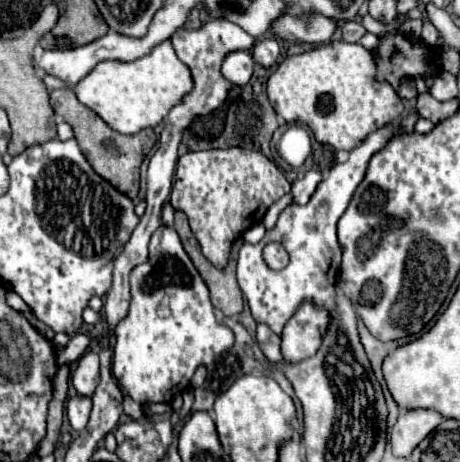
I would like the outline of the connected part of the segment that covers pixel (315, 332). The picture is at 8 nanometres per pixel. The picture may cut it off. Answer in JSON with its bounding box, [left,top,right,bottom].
[282,300,330,362]

